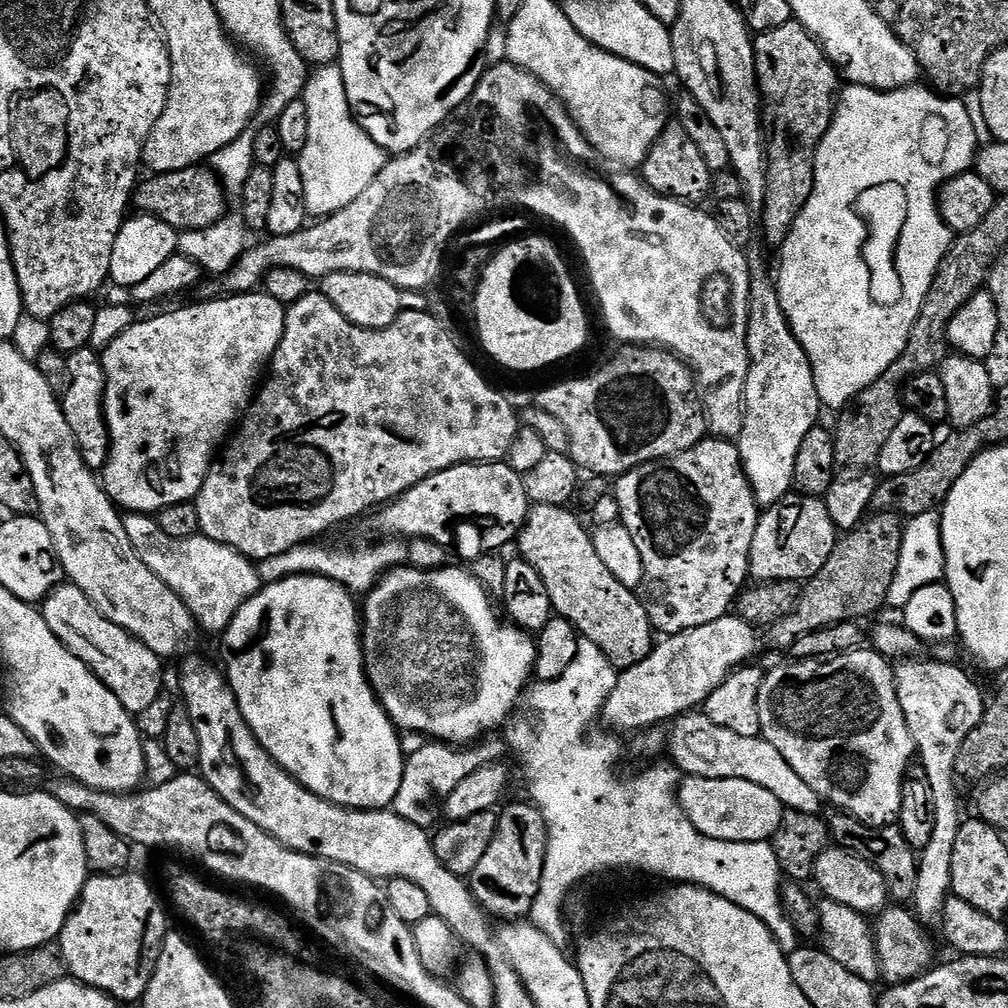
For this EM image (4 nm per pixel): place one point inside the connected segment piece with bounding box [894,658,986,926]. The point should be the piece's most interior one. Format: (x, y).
(941, 704)

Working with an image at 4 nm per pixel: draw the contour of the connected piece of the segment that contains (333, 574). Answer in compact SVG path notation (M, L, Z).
M305 542L282 554L274 554L274 558L259 561L260 579L264 584L273 584L285 580L288 576L325 576L338 582L353 594L367 594L385 572L399 569L408 558L407 543L376 543L380 544L374 545L373 548L356 548L353 552L339 552L336 548L323 548L320 542Z

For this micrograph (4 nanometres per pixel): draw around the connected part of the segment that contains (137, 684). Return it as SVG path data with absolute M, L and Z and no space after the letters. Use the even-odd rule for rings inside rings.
M71 582L57 584L50 595L44 597L42 613L50 630L68 648L70 654L77 656L113 692L126 711L135 714L146 710L146 706L152 705L154 698L158 698L165 691L164 668L160 665L163 664L161 657L156 656L142 642L138 642L138 638L134 638L126 630L122 630L122 626L118 626L104 617L92 605L90 598L86 598L86 594L82 594L82 590L77 584Z

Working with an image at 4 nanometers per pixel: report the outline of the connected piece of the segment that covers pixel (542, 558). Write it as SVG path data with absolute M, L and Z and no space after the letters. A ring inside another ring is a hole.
M532 504L528 509L528 520L518 537L519 559L534 566L542 582L546 582L546 594L550 594L555 615L566 618L583 639L594 642L594 646L598 646L598 650L602 650L602 654L610 658L617 670L638 666L638 662L645 660L654 647L654 629L644 609L643 599L633 589L622 586L622 582L618 582L614 574L610 574L610 569L602 563L602 558L598 558L598 550L594 550L592 532L584 529L583 522L572 510L568 506L559 508Z

